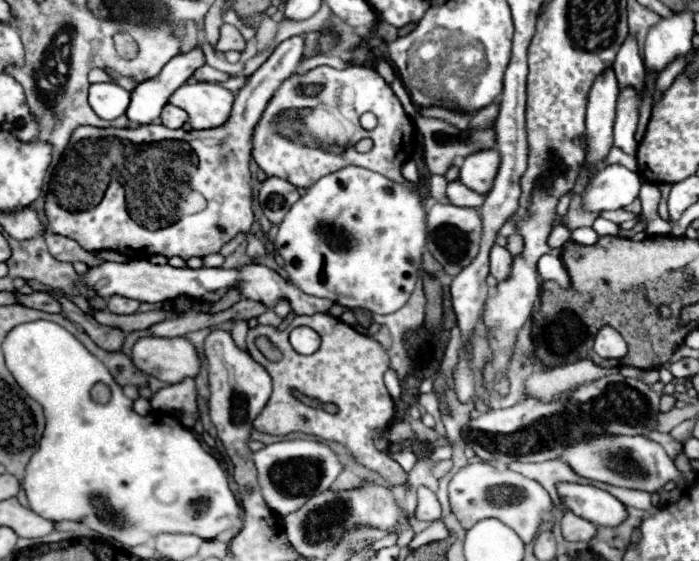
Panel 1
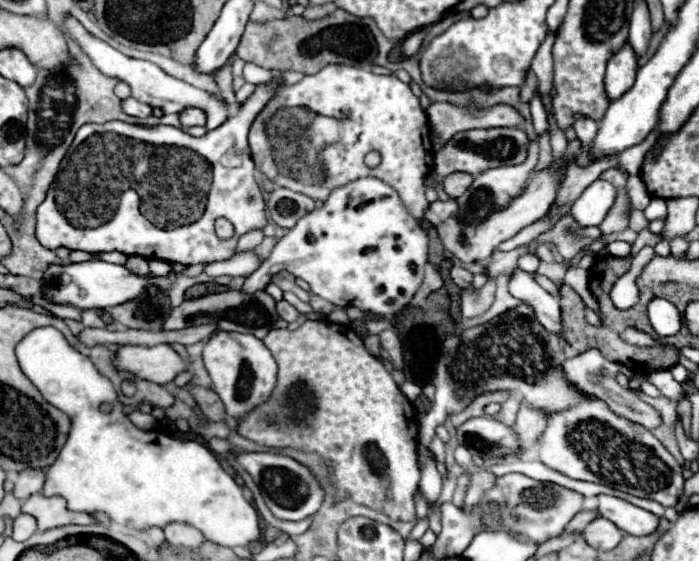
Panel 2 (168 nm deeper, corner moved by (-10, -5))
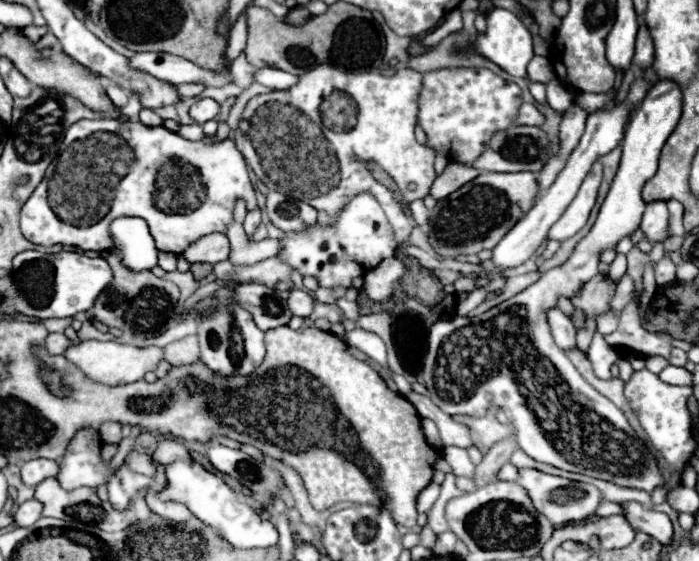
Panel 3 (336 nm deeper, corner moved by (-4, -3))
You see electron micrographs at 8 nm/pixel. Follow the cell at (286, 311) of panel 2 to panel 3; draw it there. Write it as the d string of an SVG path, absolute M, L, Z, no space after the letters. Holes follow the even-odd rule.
M296 289L296 291L292 291L292 295L288 299L288 305L290 305L290 309L292 309L294 315L310 317L312 311L314 311L314 297L308 291Z

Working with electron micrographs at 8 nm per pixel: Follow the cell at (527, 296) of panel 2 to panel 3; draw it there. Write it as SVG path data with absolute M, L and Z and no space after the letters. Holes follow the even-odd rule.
M550 309L548 321L550 321L550 327L552 327L554 341L560 349L564 349L564 351L578 349L576 347L576 327L574 327L570 317L566 317L560 309Z

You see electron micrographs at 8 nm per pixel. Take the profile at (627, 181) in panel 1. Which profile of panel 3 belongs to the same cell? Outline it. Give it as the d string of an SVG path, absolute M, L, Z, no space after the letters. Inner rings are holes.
M596 161L592 165L592 171L588 171L584 183L580 185L580 191L572 199L572 203L566 207L562 217L550 227L548 239L556 239L562 243L562 241L570 239L572 235L576 235L586 225L588 215L590 215L596 195L598 195L600 181L602 181L602 163Z

